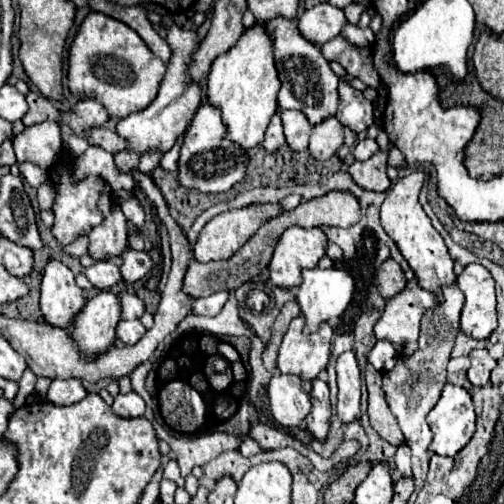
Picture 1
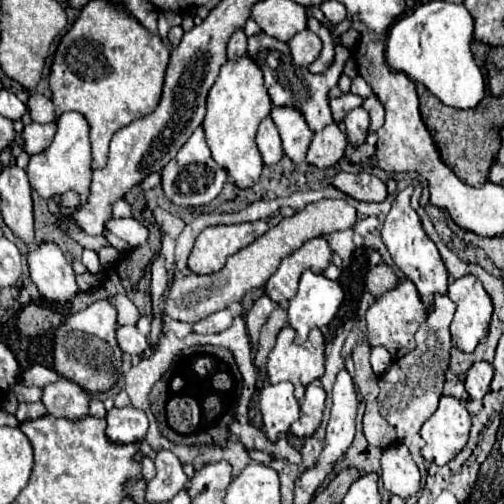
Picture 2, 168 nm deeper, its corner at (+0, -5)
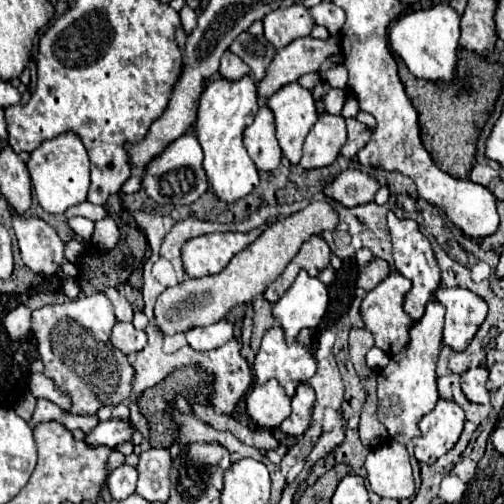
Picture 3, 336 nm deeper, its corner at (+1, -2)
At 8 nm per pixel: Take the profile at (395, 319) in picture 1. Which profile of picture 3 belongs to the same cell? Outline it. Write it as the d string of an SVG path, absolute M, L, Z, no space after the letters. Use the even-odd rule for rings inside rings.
M399 273L387 275L375 289L367 293L367 297L361 303L361 317L365 321L365 327L373 333L375 345L383 349L389 355L395 355L401 351L401 347L409 341L409 329L411 329L411 319L403 311L403 297L411 289L411 281L405 279Z

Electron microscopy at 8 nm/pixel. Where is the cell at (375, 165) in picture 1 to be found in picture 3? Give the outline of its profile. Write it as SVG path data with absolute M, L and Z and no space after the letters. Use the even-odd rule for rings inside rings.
M349 169L343 171L331 185L327 185L323 193L329 199L341 203L343 207L357 207L357 205L371 203L377 189L379 185L371 175Z

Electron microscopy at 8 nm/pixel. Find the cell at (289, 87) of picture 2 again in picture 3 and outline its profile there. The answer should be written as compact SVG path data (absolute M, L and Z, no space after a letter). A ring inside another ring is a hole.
M249 33L237 35L237 39L229 45L229 51L233 51L243 63L247 63L257 79L263 79L275 55L275 49L265 37L253 37Z

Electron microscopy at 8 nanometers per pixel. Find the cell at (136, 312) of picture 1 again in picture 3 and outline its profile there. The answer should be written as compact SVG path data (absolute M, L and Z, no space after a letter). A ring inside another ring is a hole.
M115 287L105 289L105 295L109 297L109 301L111 301L113 307L115 307L115 317L117 317L117 321L133 321L133 309L131 309L131 305L127 303L127 299L125 299Z

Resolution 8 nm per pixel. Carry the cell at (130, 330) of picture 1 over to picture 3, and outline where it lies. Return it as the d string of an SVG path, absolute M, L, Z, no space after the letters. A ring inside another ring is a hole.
M115 323L111 331L111 343L125 355L141 351L147 345L145 331L137 331L133 323Z

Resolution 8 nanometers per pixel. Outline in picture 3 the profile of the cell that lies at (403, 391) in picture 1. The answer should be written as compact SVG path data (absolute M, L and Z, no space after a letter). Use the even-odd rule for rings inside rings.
M431 299L427 303L425 315L413 323L409 329L409 343L391 357L389 365L379 371L377 377L377 415L381 423L387 427L389 437L401 445L405 445L409 451L413 451L413 439L421 435L417 423L423 415L433 411L435 403L439 401L437 393L437 375L435 365L441 349L441 333L443 333L443 315L445 307Z

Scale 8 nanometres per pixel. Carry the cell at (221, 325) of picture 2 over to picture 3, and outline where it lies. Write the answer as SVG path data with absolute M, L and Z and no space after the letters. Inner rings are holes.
M227 319L213 323L209 327L195 327L195 329L187 331L187 343L195 351L209 351L213 347L221 347L231 337L233 337L233 325Z

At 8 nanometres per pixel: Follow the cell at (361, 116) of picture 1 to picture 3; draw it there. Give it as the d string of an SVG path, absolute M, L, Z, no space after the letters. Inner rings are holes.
M347 119L347 131L349 131L349 137L347 137L347 143L341 149L341 155L345 159L353 159L357 155L357 151L361 147L365 147L365 143L369 143L371 129L367 125L359 123L357 119Z

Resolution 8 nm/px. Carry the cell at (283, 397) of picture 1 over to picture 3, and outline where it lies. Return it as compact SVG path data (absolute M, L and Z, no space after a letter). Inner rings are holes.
M269 379L263 385L255 385L249 391L245 403L249 417L265 429L279 427L291 413L291 399L275 379Z

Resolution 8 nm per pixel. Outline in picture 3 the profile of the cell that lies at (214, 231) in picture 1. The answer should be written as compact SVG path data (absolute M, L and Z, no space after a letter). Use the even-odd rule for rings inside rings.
M267 223L251 233L211 233L189 239L189 243L181 247L185 273L191 279L221 273L227 267L227 263L233 259L233 255L251 245L265 229Z

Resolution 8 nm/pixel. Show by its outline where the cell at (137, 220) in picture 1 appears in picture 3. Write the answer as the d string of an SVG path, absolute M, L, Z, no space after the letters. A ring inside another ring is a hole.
M69 131L55 139L43 141L31 153L27 167L29 167L37 201L47 213L65 213L71 205L85 201L89 191L89 157L81 139L75 133Z

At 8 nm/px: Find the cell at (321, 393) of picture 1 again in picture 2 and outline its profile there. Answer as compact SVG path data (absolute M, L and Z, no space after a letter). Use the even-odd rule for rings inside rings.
M314 380L312 384L306 386L306 398L300 406L300 420L290 428L296 436L308 438L314 434L314 430L318 430L324 414L324 400L326 400L326 392L322 390L320 380Z

